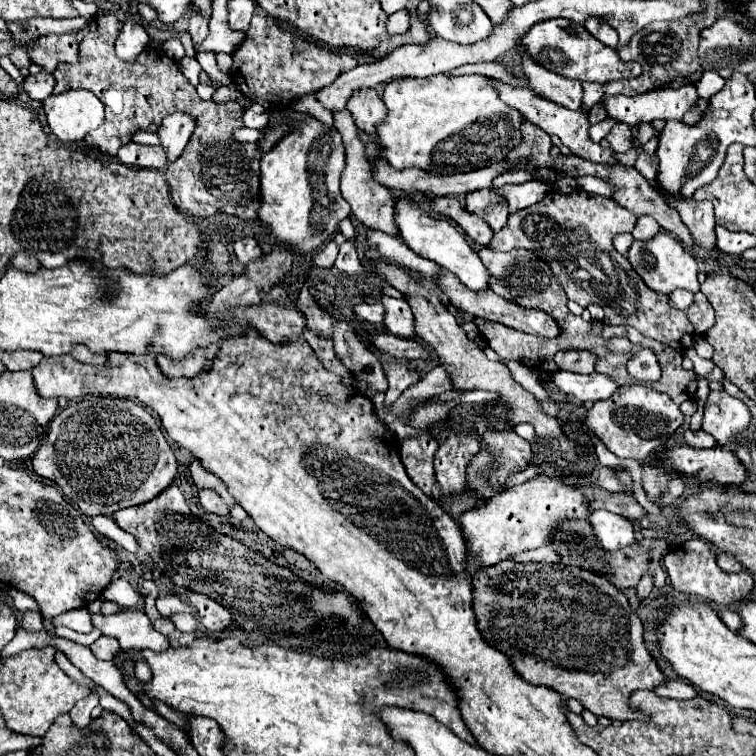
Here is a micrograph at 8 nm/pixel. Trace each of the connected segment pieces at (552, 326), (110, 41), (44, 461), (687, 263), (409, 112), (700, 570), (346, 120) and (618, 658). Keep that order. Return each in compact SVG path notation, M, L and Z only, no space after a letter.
M442 269L442 277L438 277L436 285L444 291L444 295L448 297L450 305L454 305L456 309L472 315L472 317L482 317L486 321L498 321L502 325L508 325L512 329L518 329L522 333L530 333L530 335L542 335L542 337L556 337L560 333L560 327L556 325L556 321L544 313L544 311L538 311L538 309L524 309L512 301L504 301L502 297L498 297L494 291L490 289L484 289L482 293L478 291L472 291L472 289L466 289L458 277L454 277L454 273Z
M106 11L102 17L98 15L96 19L90 21L88 31L80 43L80 53L76 63L62 63L58 69L54 69L54 93L62 93L66 89L90 89L106 109L106 119L104 123L94 129L94 133L88 133L84 137L86 145L92 149L100 149L102 153L116 155L116 151L128 143L128 137L138 131L146 129L146 125L156 125L156 117L164 117L168 113L182 111L190 117L196 119L196 129L184 149L184 153L176 159L174 165L170 165L164 173L166 183L170 185L170 197L174 199L176 207L190 217L210 217L218 211L252 221L256 225L262 225L258 217L258 205L260 205L260 157L258 157L258 143L238 143L234 141L234 131L244 127L242 115L244 109L238 105L238 101L226 101L226 103L216 103L216 101L204 101L198 97L196 87L190 85L190 81L182 75L178 63L170 59L160 47L146 47L144 53L138 57L134 63L118 61L114 53L114 41L119 33L116 33L116 15L112 11Z
M90 397L58 411L38 447L32 469L52 481L84 515L112 515L154 499L176 477L174 453L146 407L130 399Z
M658 231L652 239L648 241L634 241L630 251L628 251L628 261L632 263L634 271L644 279L644 283L658 291L658 293L672 293L674 289L686 289L692 293L698 293L700 285L698 285L698 263L692 257L692 253L688 253L684 249L684 245L670 235L668 231Z
M434 75L424 79L394 79L382 95L388 117L378 127L384 155L394 169L420 167L434 175L482 169L518 147L522 113L506 105L484 75Z
M690 539L666 553L664 557L664 567L672 579L672 585L690 597L698 597L702 601L712 601L716 605L730 605L732 601L738 601L740 597L746 597L752 587L752 575L746 571L740 573L724 573L716 565L716 553L712 553L710 545L702 539Z
M342 109L338 113L334 113L334 127L338 129L338 133L342 135L342 141L346 145L346 169L342 173L342 197L348 201L352 215L362 221L368 229L376 229L388 235L398 235L398 229L394 225L394 197L392 193L374 181L372 177L372 165L366 159L364 153L364 143L358 137L358 127L354 125L352 113L348 109Z
M510 559L484 567L474 573L474 611L482 637L510 657L516 671L532 685L544 685L562 697L578 699L588 711L608 719L642 719L646 715L628 705L634 691L666 683L656 661L644 647L642 621L632 611L620 589L610 585L606 577L580 567L564 567L558 563L514 563Z

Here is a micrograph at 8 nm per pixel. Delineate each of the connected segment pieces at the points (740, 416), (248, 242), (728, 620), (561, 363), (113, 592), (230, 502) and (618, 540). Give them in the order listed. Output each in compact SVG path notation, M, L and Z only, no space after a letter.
M710 391L706 409L704 409L704 423L702 429L714 435L718 445L734 447L742 433L750 425L750 411L748 407L732 397L728 391Z
M254 237L234 239L232 241L232 249L234 249L234 253L236 253L236 257L238 257L240 263L248 263L248 261L252 261L252 259L256 259L256 257L262 255L262 249L258 247L258 243L256 243Z
M722 607L722 609L718 611L718 615L720 615L720 619L722 619L732 631L738 631L738 625L742 627L742 621L740 621L740 617L738 617L734 611L728 611L726 607Z
M558 351L554 355L558 369L574 371L574 373L594 373L596 357L586 351Z
M122 577L116 579L116 581L110 581L110 585L102 591L100 599L102 601L114 601L114 603L118 603L124 609L136 607L142 601L142 597L136 591L132 591L130 583L126 579L122 579Z
M192 457L188 469L190 469L190 475L192 475L194 485L196 485L198 489L212 489L212 491L216 491L216 493L224 499L224 503L226 503L228 507L234 507L234 505L236 505L236 501L234 501L234 497L228 493L226 485L224 485L218 477L214 477L214 473L210 473L208 469L204 469L202 463L198 463L198 459Z
M600 509L590 513L590 523L602 547L608 551L624 549L634 541L634 525L622 515Z

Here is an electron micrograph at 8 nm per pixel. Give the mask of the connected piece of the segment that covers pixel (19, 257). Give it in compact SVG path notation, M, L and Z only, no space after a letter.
M16 253L10 263L16 267L16 269L22 269L22 271L36 271L40 267L38 259L34 255L28 255L28 253Z

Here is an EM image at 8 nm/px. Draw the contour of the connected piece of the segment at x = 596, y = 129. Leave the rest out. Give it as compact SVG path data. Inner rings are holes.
M606 117L604 121L600 121L600 123L594 123L592 127L590 127L590 137L596 141L596 143L600 143L606 135L608 135L608 131L616 125L618 121L614 119L614 117Z

